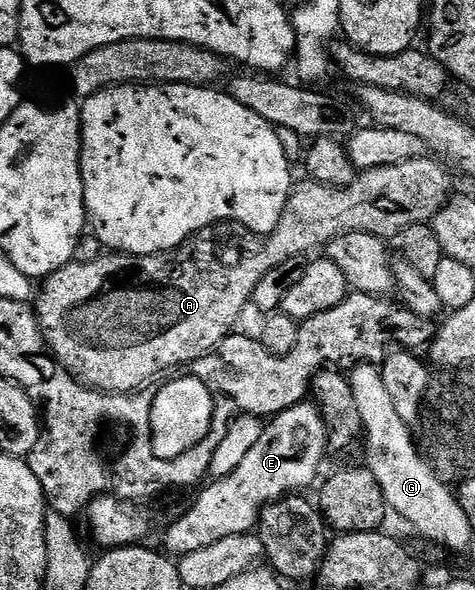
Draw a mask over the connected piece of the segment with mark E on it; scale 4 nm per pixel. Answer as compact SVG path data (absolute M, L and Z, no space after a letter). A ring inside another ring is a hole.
M303 401L287 411L281 411L265 424L260 441L245 454L244 461L234 472L207 482L197 492L198 500L167 529L165 550L171 556L181 557L207 548L224 537L253 532L269 503L305 492L305 487L319 482L318 470L326 453L326 422L313 402Z

